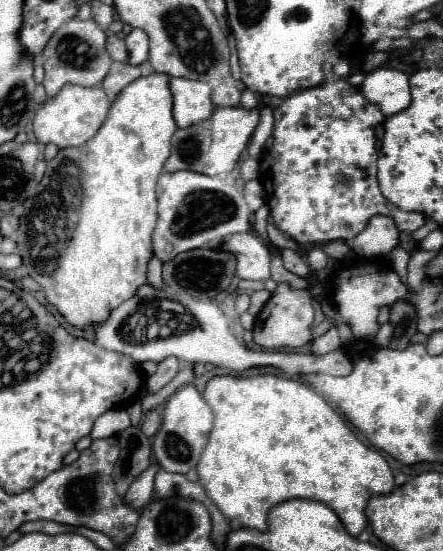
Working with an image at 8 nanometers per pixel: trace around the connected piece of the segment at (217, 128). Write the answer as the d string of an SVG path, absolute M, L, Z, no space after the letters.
M216 106L212 116L204 122L198 122L188 128L178 128L172 136L172 150L170 158L166 160L166 170L192 170L200 174L222 174L234 170L242 150L248 146L248 140L258 126L260 120L260 106L256 108L242 108L242 106Z

